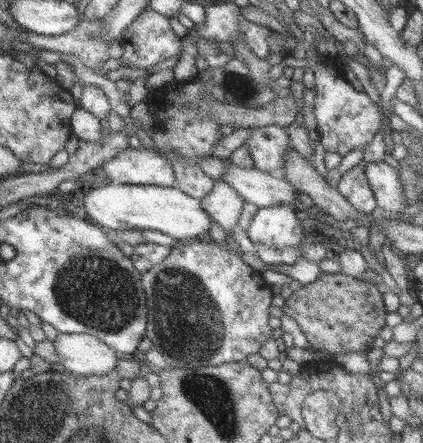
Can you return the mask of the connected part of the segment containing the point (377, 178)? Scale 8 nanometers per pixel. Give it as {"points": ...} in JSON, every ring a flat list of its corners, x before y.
{"points":[[385,162,367,163,364,173,375,199,375,206,388,213,404,213,407,207,399,173]]}

